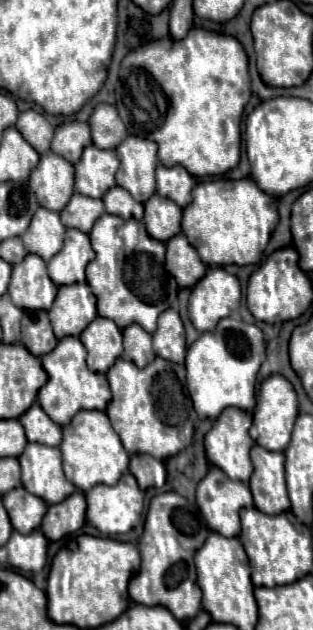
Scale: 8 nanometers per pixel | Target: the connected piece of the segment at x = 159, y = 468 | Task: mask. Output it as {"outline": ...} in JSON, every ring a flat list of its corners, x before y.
{"outline":[[144,454,130,456,130,472,136,476,140,490,161,488,167,477,166,467,162,460]]}

